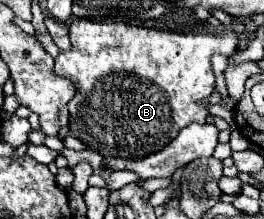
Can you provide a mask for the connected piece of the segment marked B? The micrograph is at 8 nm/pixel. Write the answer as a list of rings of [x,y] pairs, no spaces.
[[[74,18],[70,24],[70,52],[60,52],[54,64],[56,76],[74,80],[76,96],[68,102],[70,134],[86,144],[86,148],[106,156],[138,160],[146,158],[170,144],[178,132],[190,122],[204,122],[208,110],[200,106],[214,88],[216,78],[212,72],[212,54],[232,56],[238,46],[238,34],[228,30],[220,34],[174,34],[152,28],[128,26],[124,22],[96,22]]]

